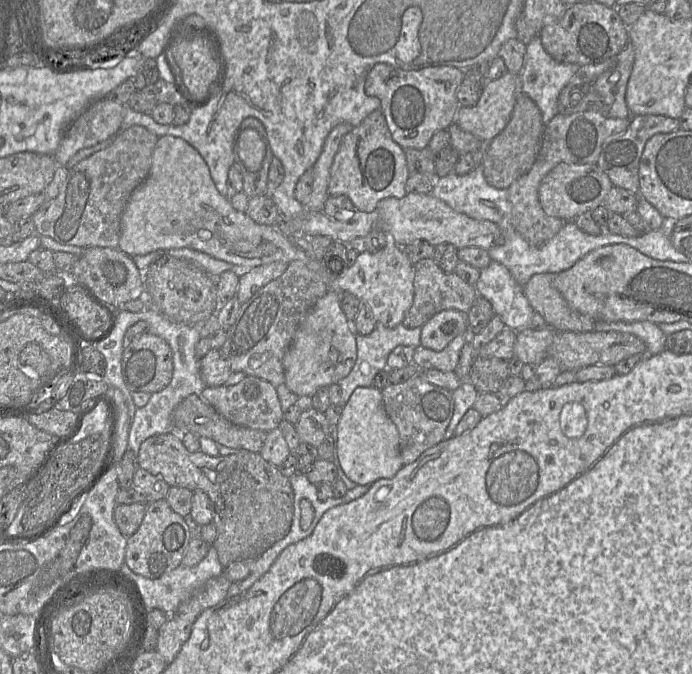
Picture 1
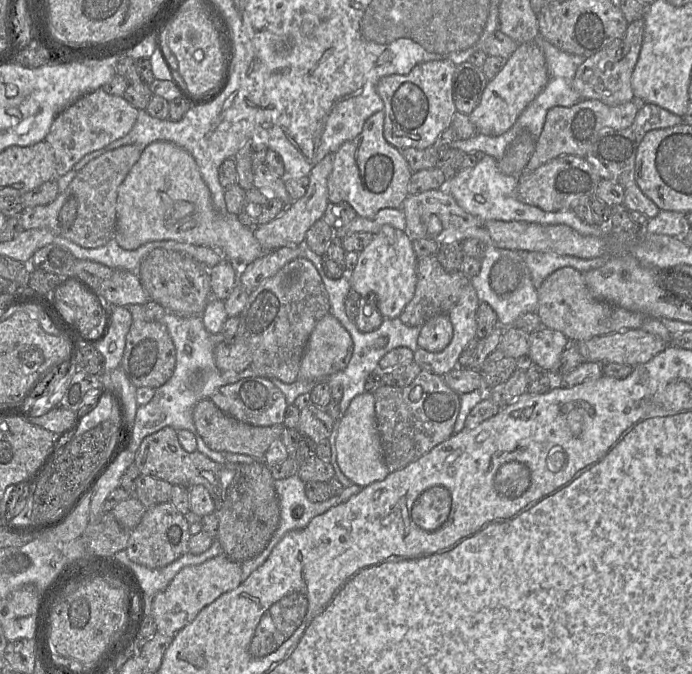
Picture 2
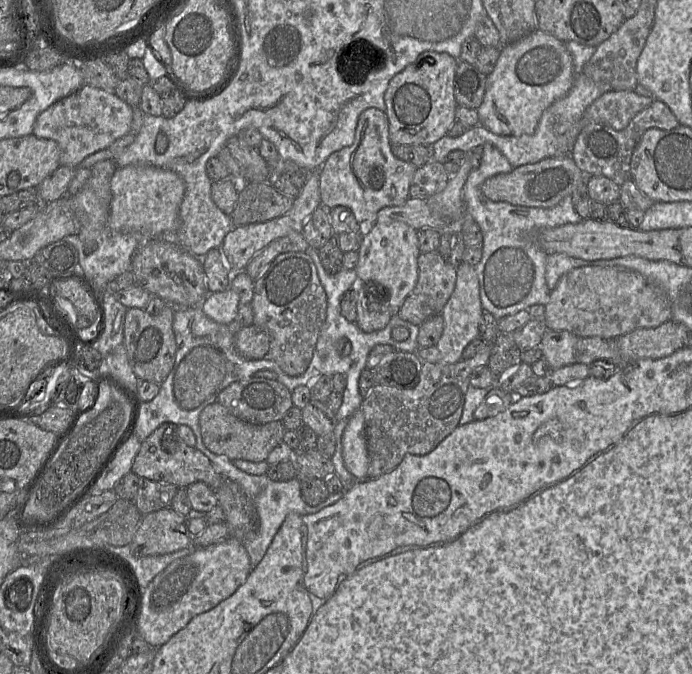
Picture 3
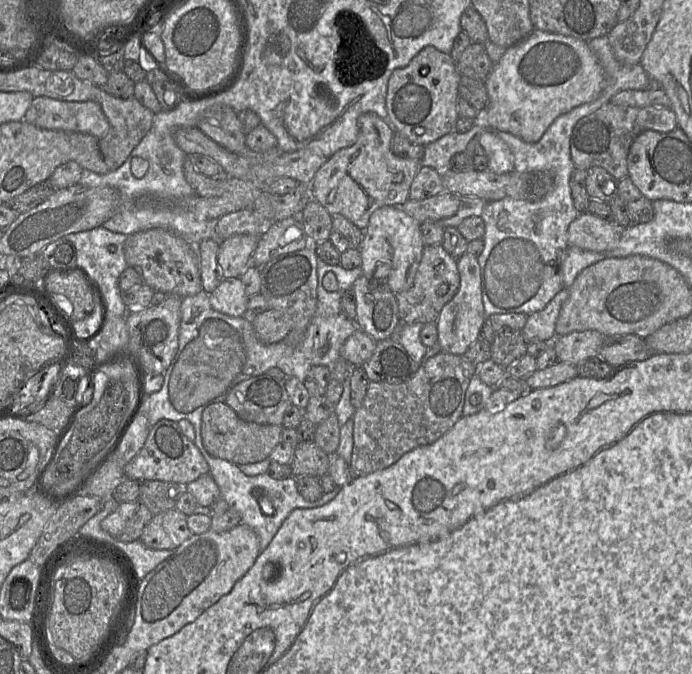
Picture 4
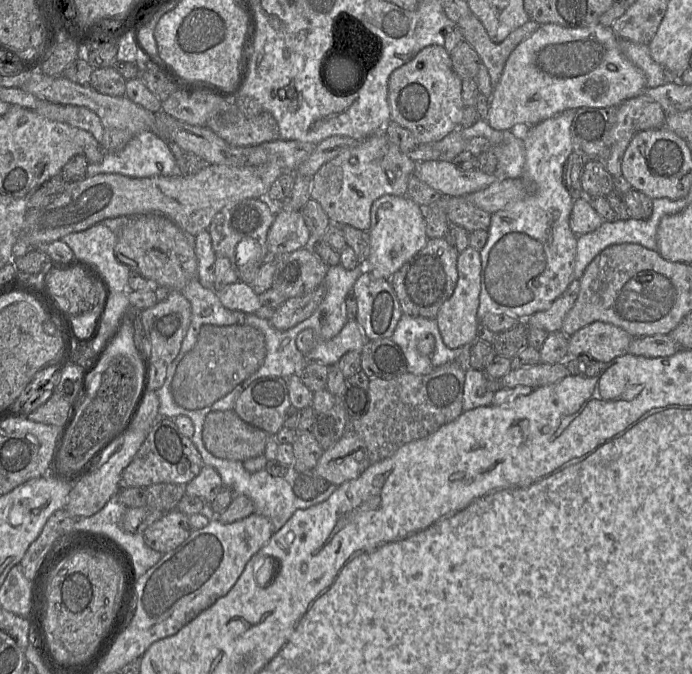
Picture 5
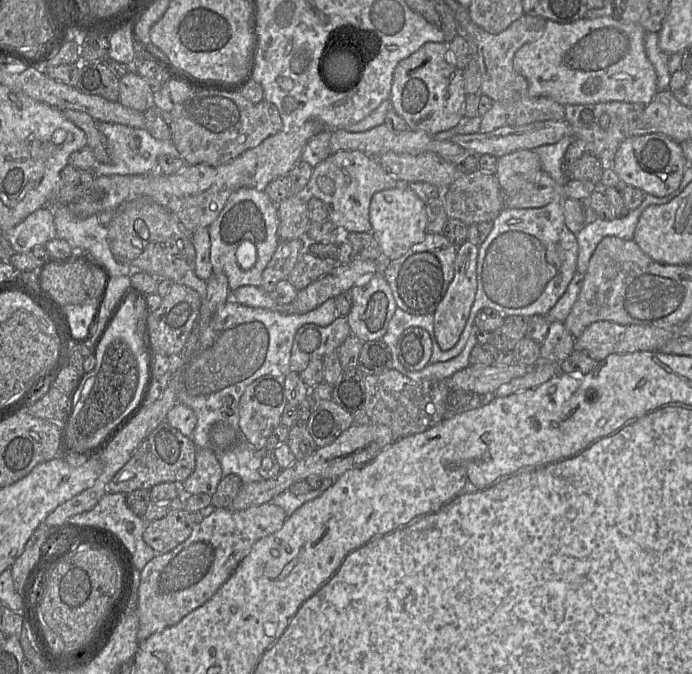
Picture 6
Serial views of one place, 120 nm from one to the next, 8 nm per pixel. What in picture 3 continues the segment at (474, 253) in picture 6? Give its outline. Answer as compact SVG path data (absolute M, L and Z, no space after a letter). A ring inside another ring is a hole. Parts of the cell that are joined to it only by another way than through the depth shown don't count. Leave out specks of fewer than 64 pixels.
M461 262L456 267L456 272L454 291L441 312L444 328L439 341L428 348L419 347L416 351L418 358L423 363L454 364L461 360L462 353L467 345L479 337L479 327L484 310L480 300L480 286L476 266Z

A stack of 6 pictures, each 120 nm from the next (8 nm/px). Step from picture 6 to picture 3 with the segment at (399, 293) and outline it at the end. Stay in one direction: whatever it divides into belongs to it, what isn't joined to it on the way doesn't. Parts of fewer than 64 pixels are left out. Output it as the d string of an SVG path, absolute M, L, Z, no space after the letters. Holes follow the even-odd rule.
M438 251L420 253L417 283L396 315L417 326L441 315L454 291L456 276L456 267L446 262Z

